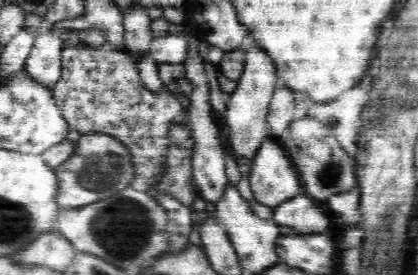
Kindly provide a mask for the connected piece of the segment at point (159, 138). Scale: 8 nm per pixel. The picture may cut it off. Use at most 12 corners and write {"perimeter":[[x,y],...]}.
{"perimeter":[[69,46],[52,88],[69,130],[108,134],[166,210],[167,252],[192,210],[155,186],[183,105],[127,49]]}

